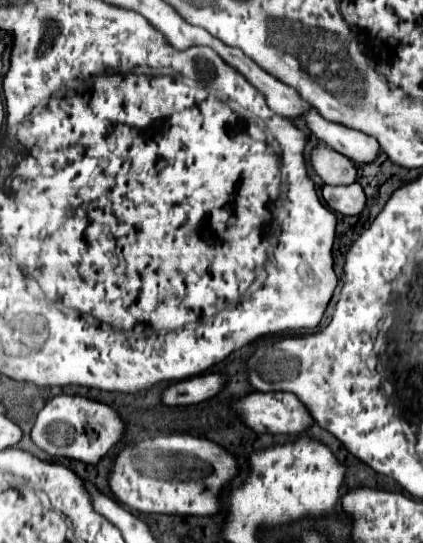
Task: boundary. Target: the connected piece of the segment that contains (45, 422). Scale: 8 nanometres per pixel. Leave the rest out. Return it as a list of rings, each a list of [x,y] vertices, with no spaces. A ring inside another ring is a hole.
[[[59,394],[38,413],[32,427],[32,441],[48,455],[62,455],[82,463],[98,463],[122,439],[126,427],[120,415],[106,403],[77,394]]]

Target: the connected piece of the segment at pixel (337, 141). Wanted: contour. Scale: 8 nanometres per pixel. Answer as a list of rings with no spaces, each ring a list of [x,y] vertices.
[[[316,109],[306,113],[304,121],[320,141],[324,141],[334,151],[350,157],[350,161],[354,163],[374,163],[380,153],[380,143],[374,137],[362,131],[352,131],[350,127],[338,123],[330,123]]]

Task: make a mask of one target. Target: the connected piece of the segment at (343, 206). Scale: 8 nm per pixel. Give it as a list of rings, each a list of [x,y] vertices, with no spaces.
[[[352,183],[348,187],[332,187],[324,185],[322,195],[330,209],[342,215],[360,215],[366,207],[366,193],[360,183]]]

